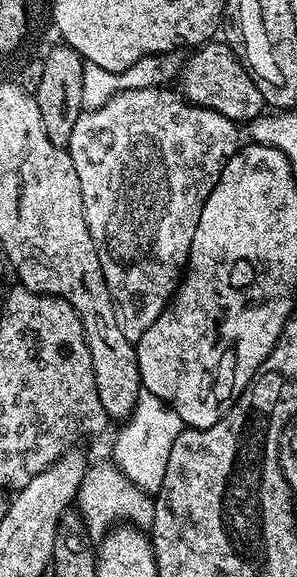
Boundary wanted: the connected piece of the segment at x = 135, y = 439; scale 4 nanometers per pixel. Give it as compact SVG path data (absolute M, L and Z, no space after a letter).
M140 389L134 411L117 434L113 448L113 460L124 475L135 486L148 494L158 493L161 481L165 478L166 465L170 451L177 436L185 429L183 422L163 422L163 414L159 414L161 401L154 391Z

